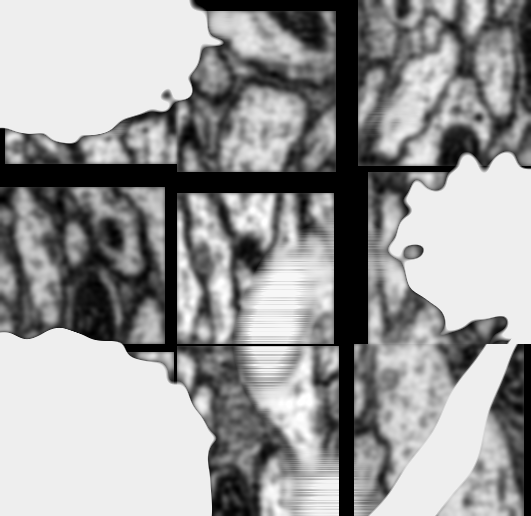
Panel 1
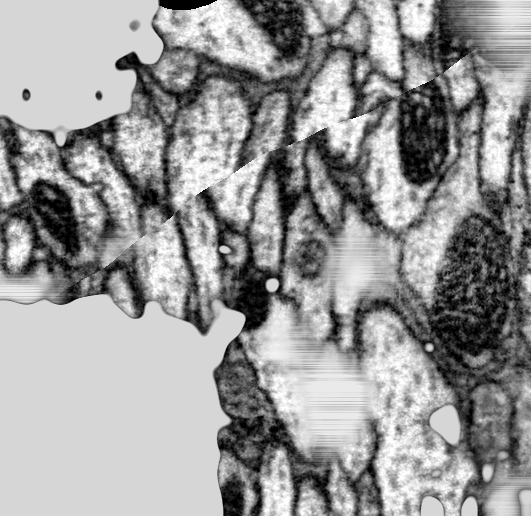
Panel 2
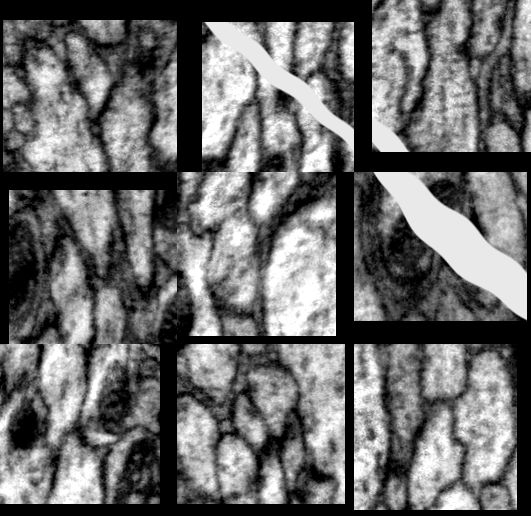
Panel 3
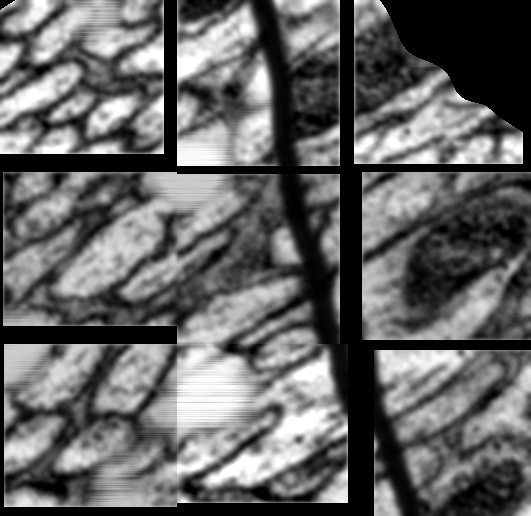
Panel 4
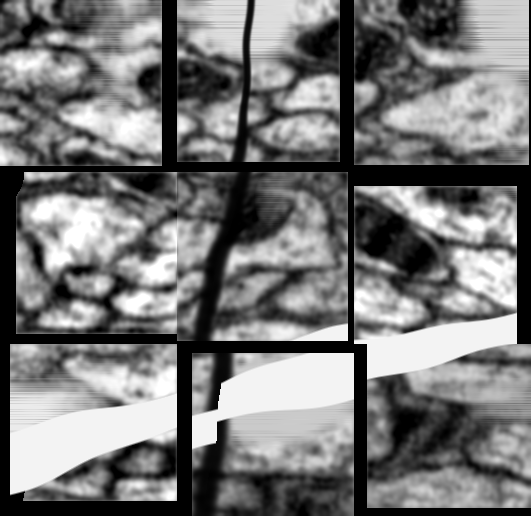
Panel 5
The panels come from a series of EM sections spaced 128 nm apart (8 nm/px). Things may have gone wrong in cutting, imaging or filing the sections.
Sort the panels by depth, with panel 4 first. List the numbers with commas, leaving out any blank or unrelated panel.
4, 5, 3, 1, 2

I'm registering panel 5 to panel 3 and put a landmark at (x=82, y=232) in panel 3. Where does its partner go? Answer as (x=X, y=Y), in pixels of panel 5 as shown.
(x=363, y=112)

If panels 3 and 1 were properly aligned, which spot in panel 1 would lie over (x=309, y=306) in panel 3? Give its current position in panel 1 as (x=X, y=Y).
(x=418, y=350)

